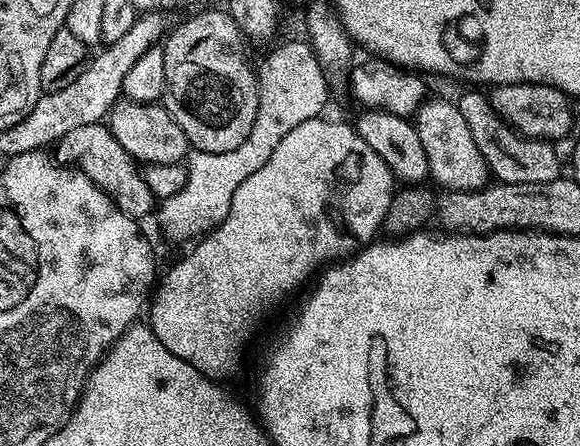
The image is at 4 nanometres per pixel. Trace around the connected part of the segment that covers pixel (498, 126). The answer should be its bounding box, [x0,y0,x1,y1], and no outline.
[457,90,561,184]

